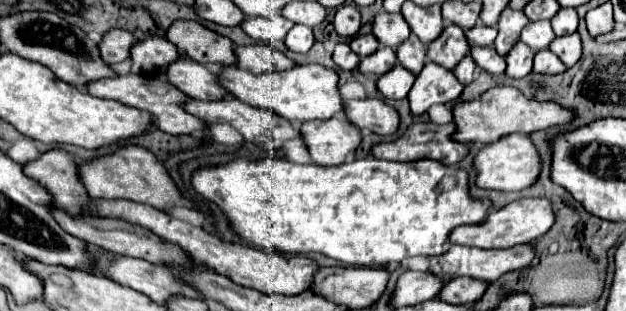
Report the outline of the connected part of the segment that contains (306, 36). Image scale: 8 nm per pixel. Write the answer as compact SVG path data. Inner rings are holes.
M295 25L285 37L285 45L287 45L289 51L307 53L313 45L313 31L305 25Z

